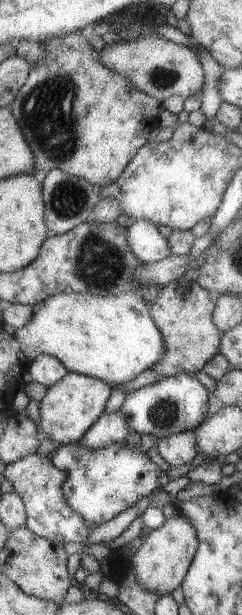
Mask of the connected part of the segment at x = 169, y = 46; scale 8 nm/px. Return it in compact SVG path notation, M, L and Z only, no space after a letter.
M155 34L137 35L134 41L122 41L118 44L104 45L103 49L96 51L98 58L103 66L107 66L111 72L118 72L127 75L131 85L134 85L142 93L149 94L150 97L158 98L164 101L170 96L177 95L185 99L189 96L196 95L203 86L204 78L201 65L195 56L194 50L183 45L177 45Z

